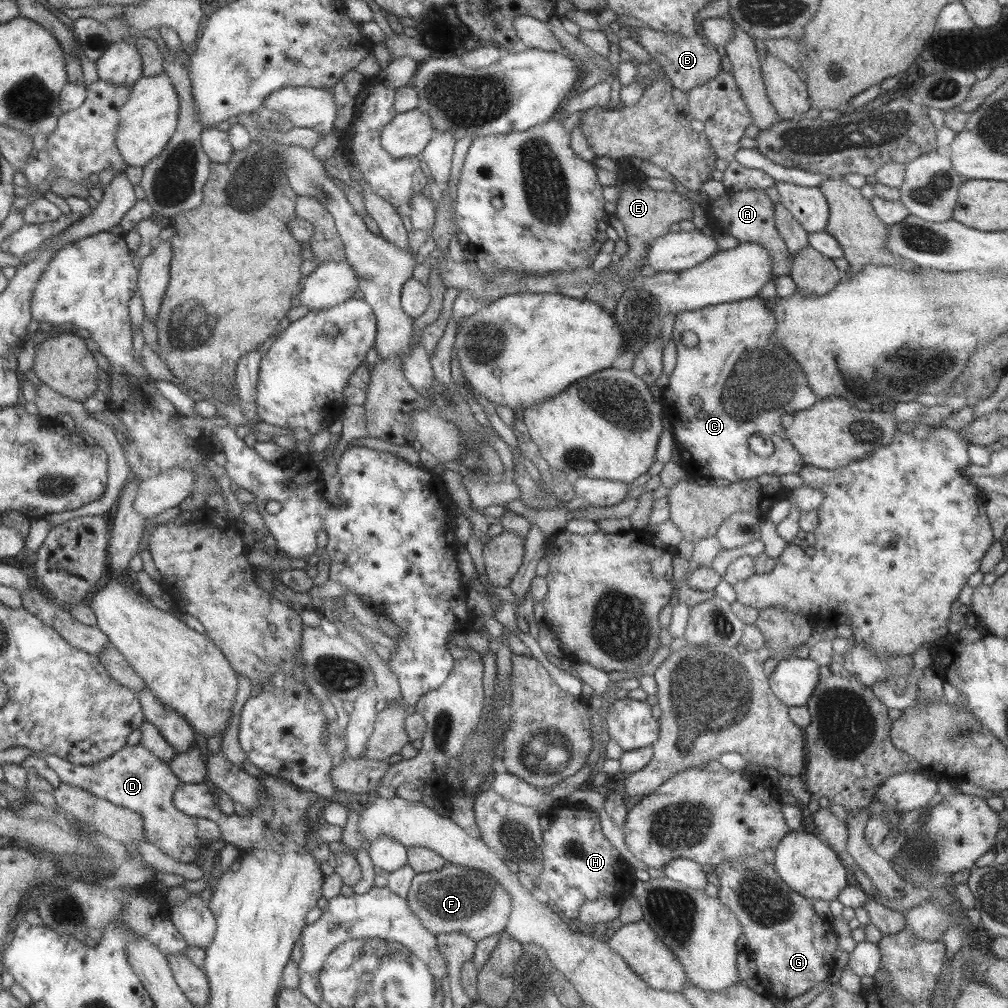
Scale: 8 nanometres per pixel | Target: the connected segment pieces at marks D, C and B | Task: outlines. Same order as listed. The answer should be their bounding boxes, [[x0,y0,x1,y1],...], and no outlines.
[[42,744,220,862],[660,296,819,483],[637,28,722,93]]

